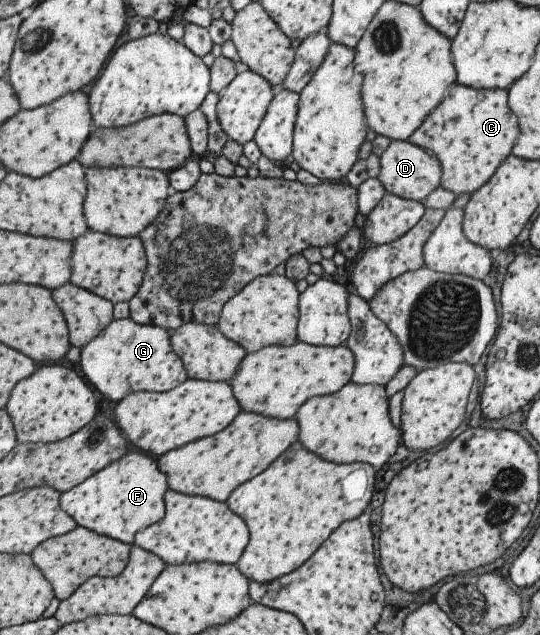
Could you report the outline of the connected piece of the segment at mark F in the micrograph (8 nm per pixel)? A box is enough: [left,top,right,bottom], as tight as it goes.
[60,451,168,546]

